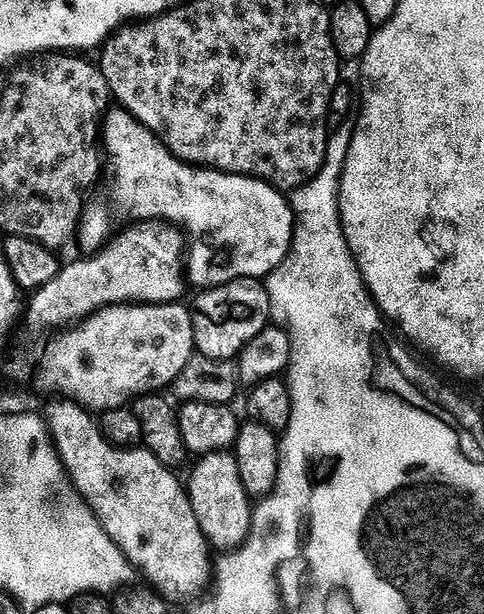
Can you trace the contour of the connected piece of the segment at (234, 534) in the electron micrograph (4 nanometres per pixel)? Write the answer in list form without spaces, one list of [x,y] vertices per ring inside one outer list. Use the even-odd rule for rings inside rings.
[[[231,450],[212,451],[199,456],[195,462],[192,476],[186,479],[188,500],[192,502],[194,517],[198,517],[198,525],[208,538],[209,548],[216,550],[217,547],[220,553],[237,551],[248,539],[252,528],[254,503],[246,493],[246,485],[242,485],[242,473],[238,473],[236,456]]]

